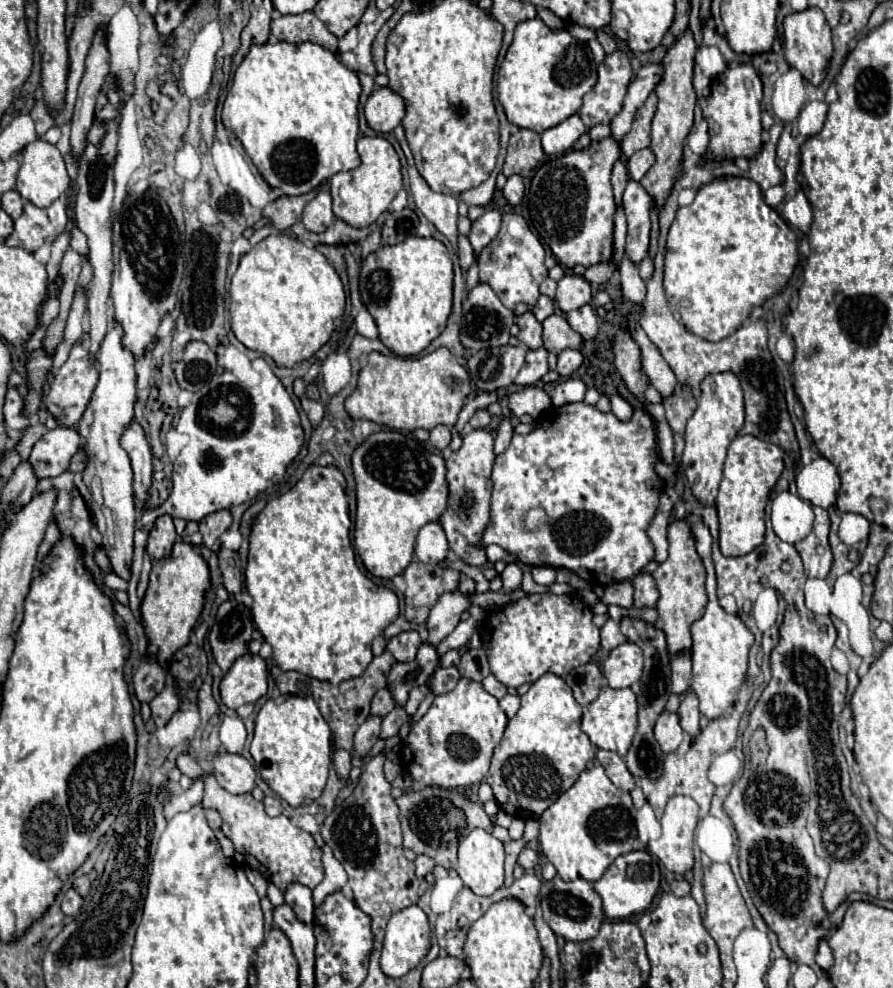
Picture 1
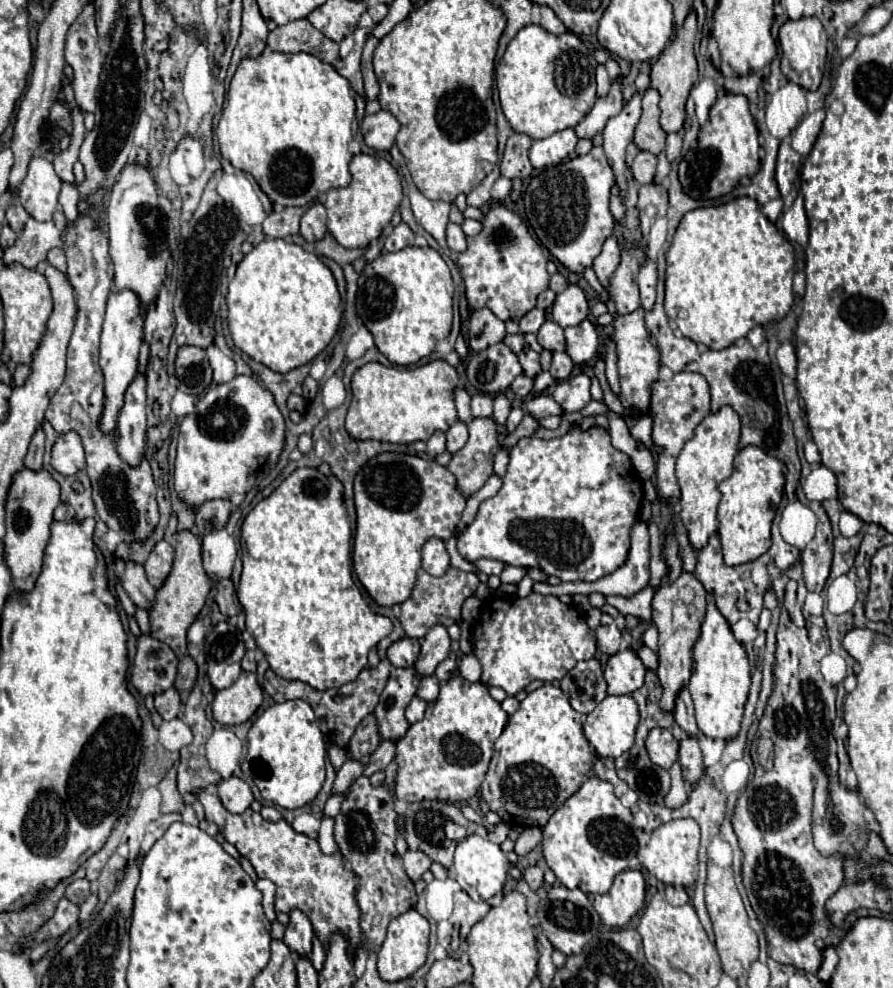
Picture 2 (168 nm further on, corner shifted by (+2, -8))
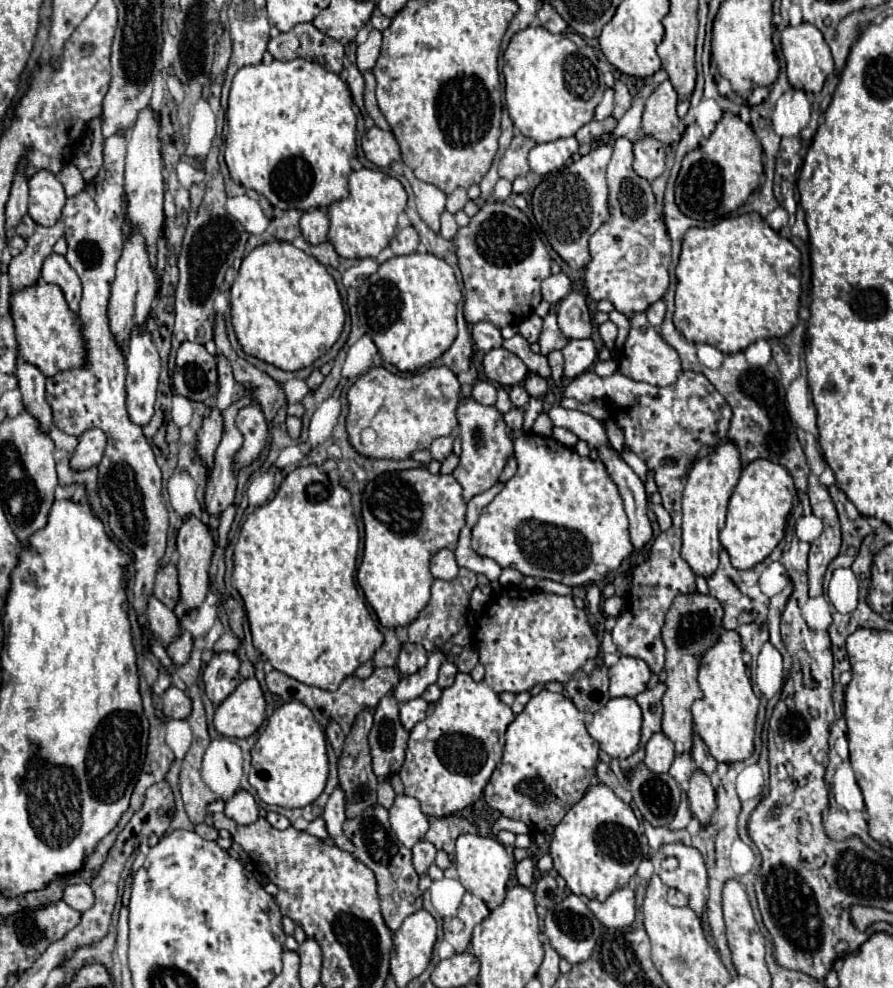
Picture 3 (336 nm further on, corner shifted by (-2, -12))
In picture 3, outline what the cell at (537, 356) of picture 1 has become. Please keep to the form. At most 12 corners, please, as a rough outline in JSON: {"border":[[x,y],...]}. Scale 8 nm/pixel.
{"border":[[515,385],[509,391],[515,407],[525,407],[529,393],[523,385]]}

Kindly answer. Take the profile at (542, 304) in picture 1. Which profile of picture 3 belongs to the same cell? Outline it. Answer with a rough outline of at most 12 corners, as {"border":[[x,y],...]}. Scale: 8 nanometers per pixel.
{"border":[[531,315],[519,325],[529,343],[535,343],[541,335],[539,315]]}

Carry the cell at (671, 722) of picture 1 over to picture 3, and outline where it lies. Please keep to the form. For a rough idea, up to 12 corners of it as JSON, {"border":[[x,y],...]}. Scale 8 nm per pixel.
{"border":[[655,733],[645,747],[645,765],[667,773],[675,759],[673,743]]}

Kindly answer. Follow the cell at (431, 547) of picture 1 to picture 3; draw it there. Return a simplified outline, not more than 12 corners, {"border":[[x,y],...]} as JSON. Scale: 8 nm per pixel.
{"border":[[451,549],[431,559],[435,579],[455,579],[459,565]]}

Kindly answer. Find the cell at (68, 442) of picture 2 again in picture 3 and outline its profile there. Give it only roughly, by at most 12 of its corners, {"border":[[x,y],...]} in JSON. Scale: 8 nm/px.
{"border":[[89,429],[79,437],[71,469],[85,471],[99,465],[105,433]]}

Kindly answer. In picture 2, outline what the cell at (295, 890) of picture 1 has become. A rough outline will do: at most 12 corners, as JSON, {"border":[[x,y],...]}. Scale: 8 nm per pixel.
{"border":[[291,911],[283,941],[299,957],[309,957],[313,927],[301,911]]}

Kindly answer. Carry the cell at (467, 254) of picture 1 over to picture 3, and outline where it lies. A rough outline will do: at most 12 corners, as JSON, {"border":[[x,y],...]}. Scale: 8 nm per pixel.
{"border":[[441,215],[441,237],[453,241],[459,227],[453,215]]}

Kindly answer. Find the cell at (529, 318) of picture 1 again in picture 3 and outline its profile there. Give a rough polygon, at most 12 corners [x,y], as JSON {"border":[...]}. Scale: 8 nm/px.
{"border":[[527,373],[525,389],[531,397],[547,393],[547,381],[537,373]]}

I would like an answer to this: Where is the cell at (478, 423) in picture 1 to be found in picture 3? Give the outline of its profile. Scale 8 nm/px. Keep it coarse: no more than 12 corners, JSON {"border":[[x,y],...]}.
{"border":[[489,381],[473,387],[473,399],[481,405],[495,405],[497,389]]}

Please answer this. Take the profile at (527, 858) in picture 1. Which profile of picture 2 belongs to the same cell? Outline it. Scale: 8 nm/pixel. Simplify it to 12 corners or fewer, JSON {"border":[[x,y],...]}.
{"border":[[529,867],[523,879],[533,891],[543,889],[543,869]]}

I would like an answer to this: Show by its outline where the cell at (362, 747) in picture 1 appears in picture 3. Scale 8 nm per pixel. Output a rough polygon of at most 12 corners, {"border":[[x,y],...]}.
{"border":[[341,785],[331,793],[323,819],[335,845],[353,851],[341,831],[345,821],[345,791]]}

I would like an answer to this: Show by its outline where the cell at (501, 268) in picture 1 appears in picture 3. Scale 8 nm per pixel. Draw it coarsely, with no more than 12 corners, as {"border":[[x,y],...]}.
{"border":[[489,199],[453,245],[465,319],[535,311],[551,257],[523,211]]}

